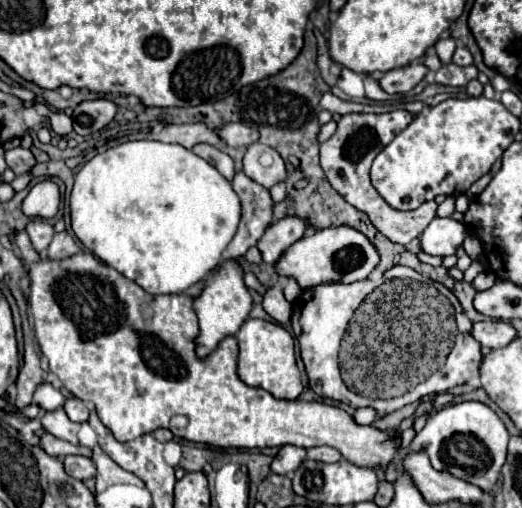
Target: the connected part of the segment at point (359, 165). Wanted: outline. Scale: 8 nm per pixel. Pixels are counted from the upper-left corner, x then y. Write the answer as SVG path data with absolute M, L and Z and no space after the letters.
M394 110L390 114L344 114L338 122L334 136L330 136L324 144L320 144L320 166L328 182L332 184L332 188L340 196L344 196L348 204L368 214L376 230L382 232L394 244L408 244L414 238L418 238L424 232L424 228L432 222L432 218L436 216L436 208L438 208L438 204L432 200L432 202L424 202L420 208L410 210L410 212L396 210L388 206L388 202L376 192L376 188L370 182L372 160L410 122L412 122L412 114L406 110Z

